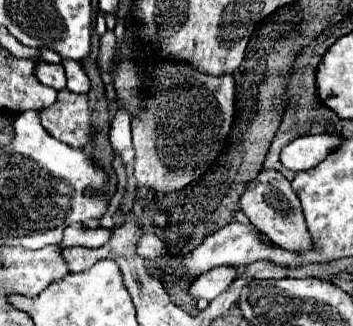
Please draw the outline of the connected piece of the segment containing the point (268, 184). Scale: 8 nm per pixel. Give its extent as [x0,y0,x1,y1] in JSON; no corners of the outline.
[239,170,311,252]

